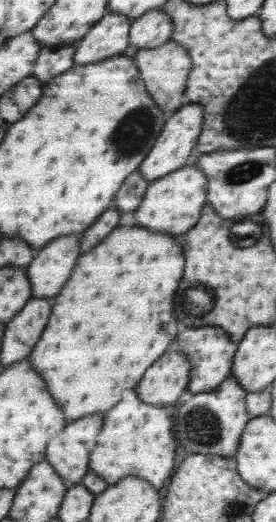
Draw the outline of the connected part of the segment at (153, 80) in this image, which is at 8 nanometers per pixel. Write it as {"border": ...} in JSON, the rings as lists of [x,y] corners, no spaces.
{"border":[[[168,40],[158,48],[138,49],[136,56],[134,56],[134,62],[136,62],[136,68],[140,70],[144,84],[146,84],[146,92],[150,94],[150,98],[154,100],[154,104],[162,112],[171,115],[182,105],[188,103],[186,78],[188,78],[188,72],[192,68],[192,62],[190,62],[190,54],[184,46],[180,46],[174,40]]]}

